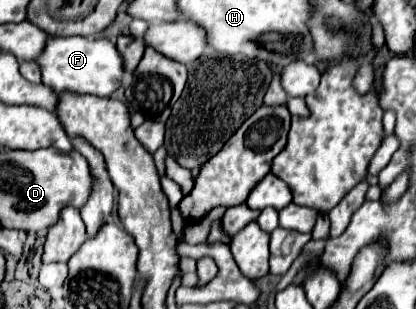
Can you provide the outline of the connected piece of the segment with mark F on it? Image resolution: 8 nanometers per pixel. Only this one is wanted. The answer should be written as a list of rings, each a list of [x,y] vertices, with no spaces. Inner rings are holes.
[[[50,37],[40,53],[40,59],[34,59],[40,65],[44,85],[52,87],[58,93],[72,91],[80,95],[110,97],[122,85],[122,57],[116,45],[104,37]]]

